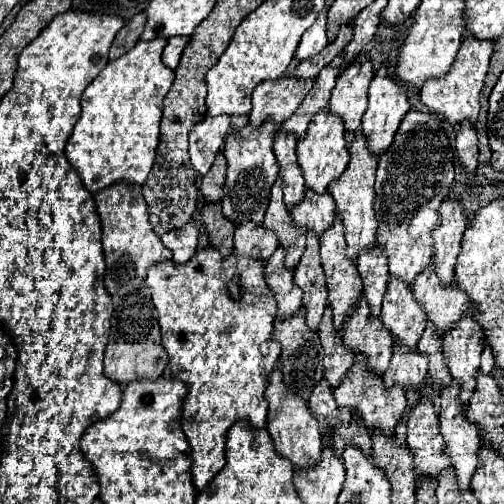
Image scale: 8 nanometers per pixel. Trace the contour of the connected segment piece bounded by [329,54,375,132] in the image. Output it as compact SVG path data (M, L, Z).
M361 54L337 78L337 84L331 92L329 110L343 118L347 132L357 132L361 126L361 116L367 108L367 88L373 74L375 68L369 56Z

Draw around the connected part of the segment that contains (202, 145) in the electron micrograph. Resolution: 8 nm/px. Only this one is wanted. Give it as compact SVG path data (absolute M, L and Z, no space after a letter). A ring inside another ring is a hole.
M229 114L221 116L209 116L203 122L195 124L189 134L189 156L193 170L203 176L209 172L215 156L223 148L223 142L229 134Z

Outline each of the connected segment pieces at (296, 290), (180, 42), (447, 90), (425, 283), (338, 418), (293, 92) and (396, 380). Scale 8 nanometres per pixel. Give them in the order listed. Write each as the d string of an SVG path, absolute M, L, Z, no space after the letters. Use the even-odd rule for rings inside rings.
M279 246L265 264L265 280L275 294L279 318L295 314L303 300L303 290L293 282L293 270L285 266L285 248Z
M181 36L169 38L169 44L163 50L163 62L165 62L165 66L169 66L171 70L177 68L179 58L181 58L181 52L183 52L183 48L185 48L187 42L189 42L189 38L181 38Z
M473 36L463 38L463 44L459 48L459 54L451 66L451 70L443 76L443 78L429 78L425 82L425 86L421 88L421 100L423 104L441 114L447 122L457 124L461 120L469 120L471 124L477 122L479 116L479 96L481 96L481 88L483 88L483 80L487 76L487 68L489 68L489 58L493 54L493 40L489 42L481 42Z
M429 264L413 280L413 294L417 302L425 308L427 318L437 326L441 334L449 332L453 322L461 318L463 306L469 302L467 294L457 286L457 282L441 284L433 264Z
M325 378L313 388L309 396L309 406L321 426L323 436L327 436L333 430L333 426L339 426L341 422L351 420L351 410L347 406L345 408L337 406L333 398L333 390Z
M281 76L271 82L261 82L253 90L253 110L251 126L259 128L267 118L279 126L283 124L303 102L311 90L313 80L297 80L293 76Z
M393 342L393 356L383 374L385 386L403 384L405 390L419 386L427 376L427 356L417 348L407 348L401 342Z

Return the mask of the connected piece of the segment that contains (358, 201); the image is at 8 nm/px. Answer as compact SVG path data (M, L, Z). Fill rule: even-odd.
M357 132L355 138L349 144L349 152L351 152L351 160L349 166L345 168L345 172L333 182L329 184L329 192L335 198L337 204L337 214L343 220L345 226L345 238L347 238L347 256L349 258L357 258L359 252L363 250L371 250L375 246L375 232L377 232L377 218L375 218L375 210L373 210L373 202L375 202L375 170L377 170L377 156L371 154L369 146L367 146L367 138L365 134Z

